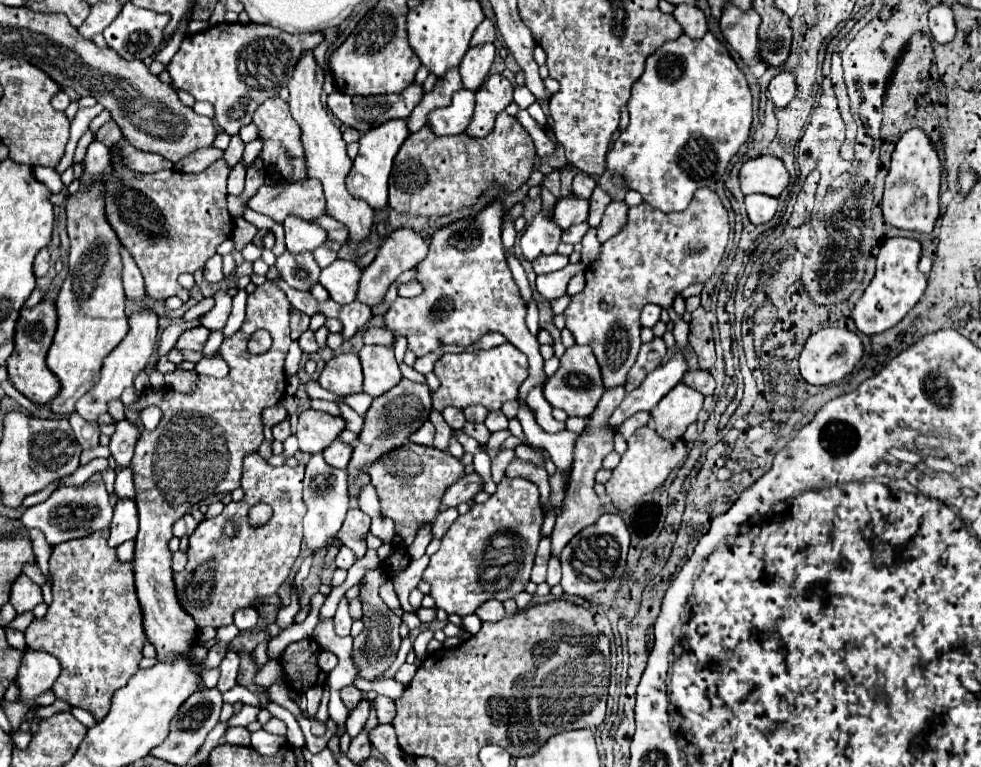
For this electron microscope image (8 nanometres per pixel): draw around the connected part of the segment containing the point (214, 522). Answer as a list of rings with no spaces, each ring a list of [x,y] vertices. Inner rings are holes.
[[[250,454],[244,460],[242,490],[244,500],[226,504],[222,514],[206,518],[190,536],[188,564],[184,572],[174,574],[176,596],[184,612],[188,612],[196,626],[220,628],[232,624],[232,614],[238,608],[250,606],[258,596],[276,594],[278,586],[288,578],[302,544],[302,518],[306,504],[302,500],[304,466],[270,466],[260,454]],[[254,504],[268,504],[274,510],[272,520],[262,530],[248,526],[248,510]]]

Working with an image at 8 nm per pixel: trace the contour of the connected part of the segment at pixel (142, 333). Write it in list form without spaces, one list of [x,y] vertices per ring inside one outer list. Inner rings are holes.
[[[142,308],[128,316],[128,324],[130,324],[130,330],[128,330],[126,338],[108,354],[108,358],[104,358],[100,380],[88,394],[84,394],[84,398],[80,398],[76,402],[76,412],[88,422],[96,422],[98,416],[108,410],[108,402],[114,398],[120,398],[122,390],[134,384],[134,378],[138,376],[140,370],[146,368],[146,364],[154,352],[156,336],[158,336],[158,314],[154,310]]]

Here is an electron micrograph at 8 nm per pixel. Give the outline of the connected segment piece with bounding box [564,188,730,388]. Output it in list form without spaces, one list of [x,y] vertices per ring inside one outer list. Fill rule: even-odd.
[[[710,188],[696,190],[690,206],[682,212],[670,212],[664,214],[650,204],[632,206],[626,218],[624,228],[612,236],[608,242],[602,244],[598,258],[586,268],[586,286],[580,294],[570,298],[570,304],[564,312],[566,316],[566,328],[572,332],[578,344],[590,344],[602,374],[604,374],[604,386],[624,386],[626,374],[636,362],[638,348],[640,348],[640,310],[646,304],[656,304],[660,308],[670,308],[674,298],[690,284],[696,282],[708,282],[712,272],[722,260],[722,254],[726,250],[728,242],[728,212],[722,206],[716,192]]]

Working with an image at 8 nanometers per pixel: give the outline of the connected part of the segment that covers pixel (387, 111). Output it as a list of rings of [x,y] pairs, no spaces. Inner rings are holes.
[[[412,84],[400,94],[384,94],[372,98],[334,92],[328,96],[328,108],[344,126],[366,132],[372,126],[384,124],[388,120],[408,118],[422,96],[422,84]]]

